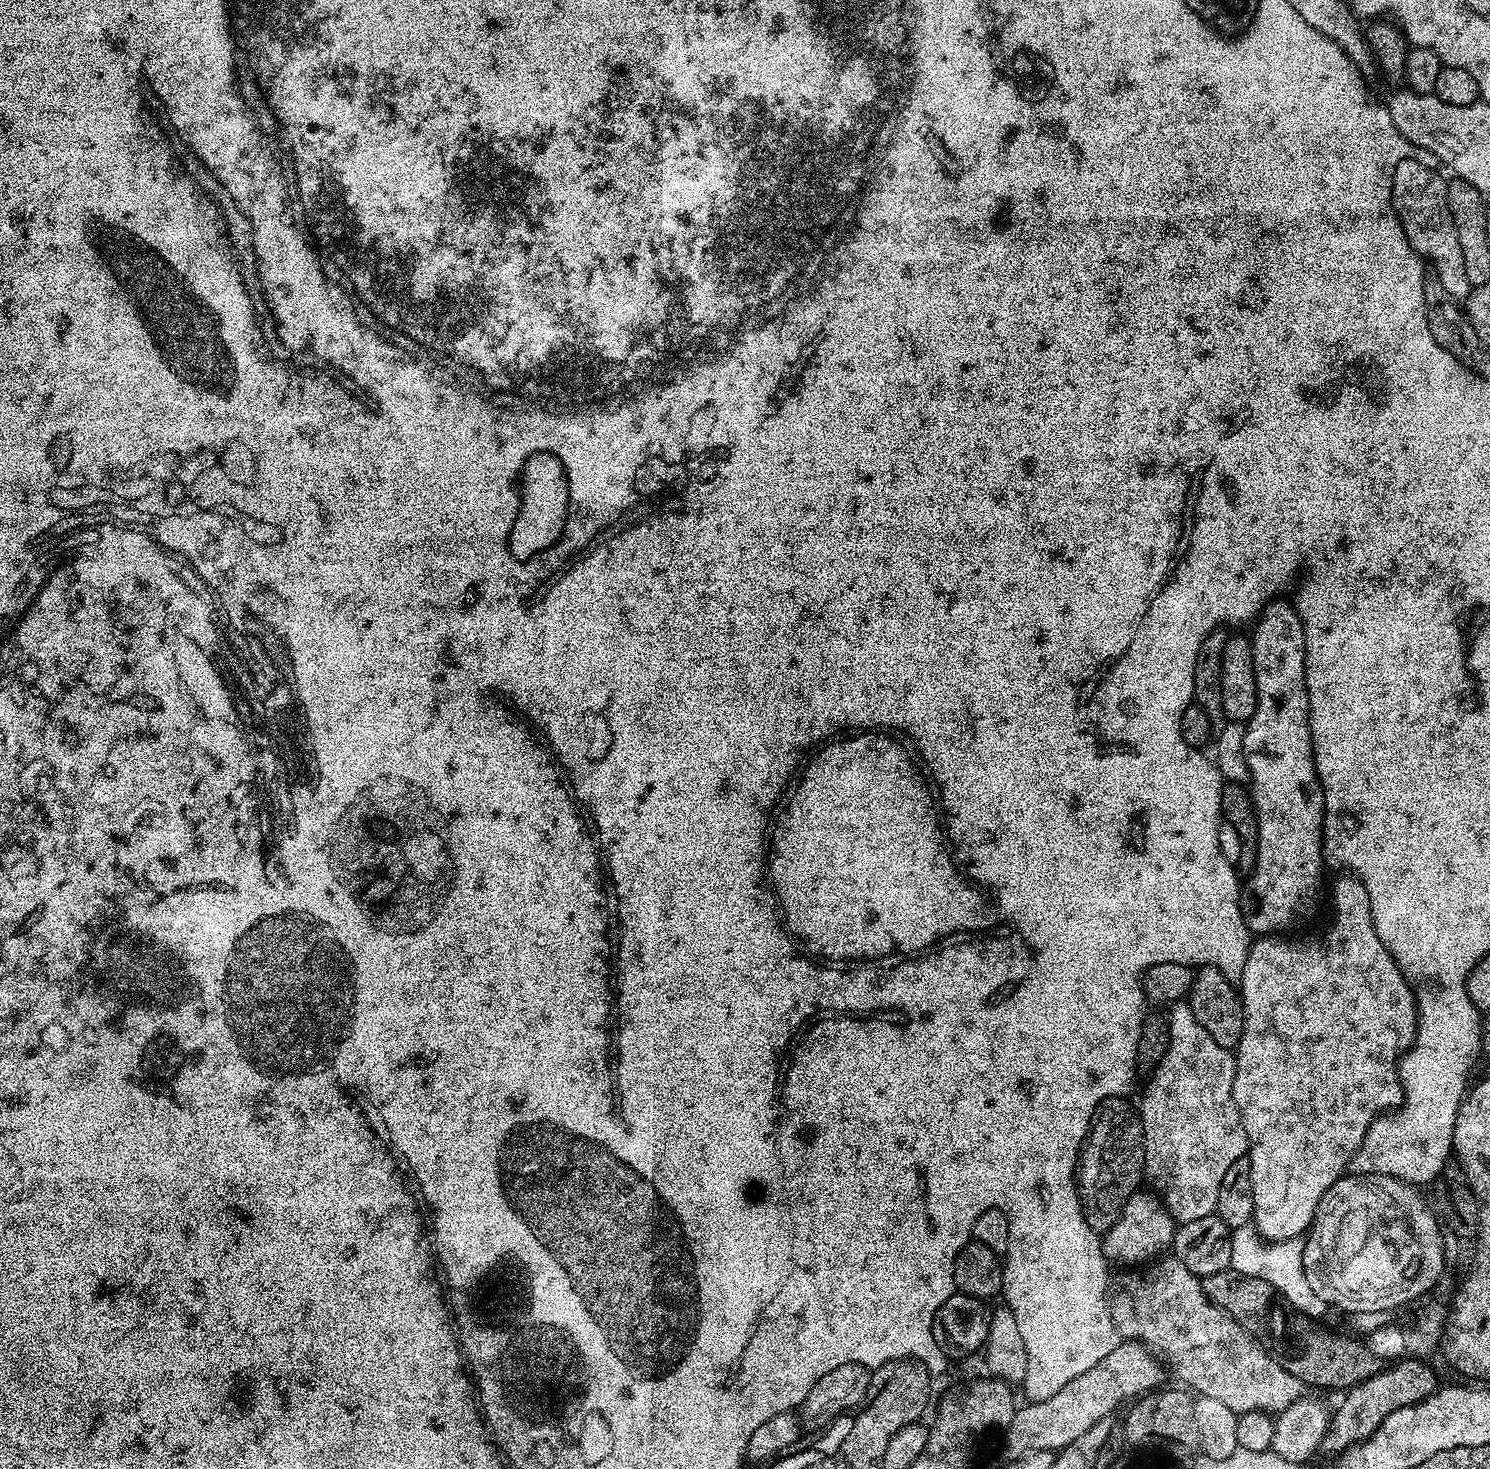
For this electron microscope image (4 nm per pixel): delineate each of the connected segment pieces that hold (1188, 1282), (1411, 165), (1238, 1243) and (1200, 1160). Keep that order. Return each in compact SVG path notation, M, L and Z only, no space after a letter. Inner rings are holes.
M1168 1254L1143 1266L1132 1266L1117 1272L1120 1273L1117 1276L1115 1273L1108 1290L1108 1305L1110 1318L1114 1318L1118 1334L1124 1340L1136 1340L1151 1350L1161 1365L1181 1380L1179 1383L1185 1389L1191 1390L1196 1396L1223 1402L1237 1414L1277 1414L1305 1395L1305 1384L1294 1378L1290 1370L1282 1370L1280 1363L1264 1349L1263 1344L1258 1343L1241 1324L1234 1322L1230 1314L1214 1306L1210 1298L1206 1298L1201 1277L1186 1270L1186 1266L1182 1266L1182 1262L1176 1259L1175 1255Z
M1416 159L1398 162L1392 179L1392 205L1412 249L1419 254L1421 260L1430 265L1435 278L1442 282L1449 294L1463 302L1473 286L1466 274L1462 246L1458 246L1458 230L1454 226L1454 218L1450 218L1448 180L1440 177L1430 165Z
M1255 1225L1233 1229L1231 1238L1231 1262L1229 1267L1236 1273L1247 1274L1252 1278L1261 1278L1270 1285L1297 1313L1307 1316L1311 1320L1320 1320L1328 1305L1318 1297L1310 1287L1305 1270L1302 1266L1304 1240L1296 1237L1288 1241L1265 1241L1257 1231Z
M1186 1002L1171 1005L1167 1018L1170 1026L1170 1046L1166 1050L1162 1062L1150 1074L1149 1080L1152 1081L1149 1082L1148 1089L1145 1090L1140 1104L1138 1100L1138 1115L1141 1124L1144 1125L1144 1175L1147 1183L1152 1183L1150 1185L1151 1191L1163 1200L1164 1207L1168 1209L1169 1214L1172 1215L1177 1225L1182 1225L1186 1222L1195 1222L1197 1218L1206 1218L1215 1213L1218 1194L1222 1190L1222 1178L1226 1178L1226 1170L1230 1170L1230 1166L1234 1166L1234 1162L1238 1162L1238 1158L1246 1155L1248 1139L1246 1138L1246 1130L1242 1126L1242 1118L1238 1114L1238 1106L1234 1102L1235 1055L1229 1049L1218 1046L1218 1042L1214 1042L1214 1038L1210 1038L1210 1034L1202 1026L1202 1022L1198 1022L1194 1018L1194 1010Z

